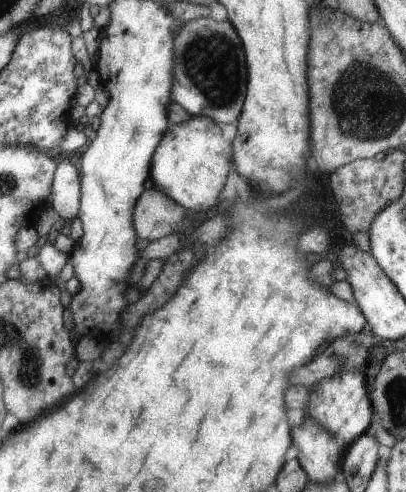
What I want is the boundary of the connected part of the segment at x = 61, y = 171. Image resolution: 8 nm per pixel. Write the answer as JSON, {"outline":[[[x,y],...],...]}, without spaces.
{"outline":[[[63,157],[59,158],[53,177],[50,203],[66,223],[76,217],[80,207],[80,173]]]}

